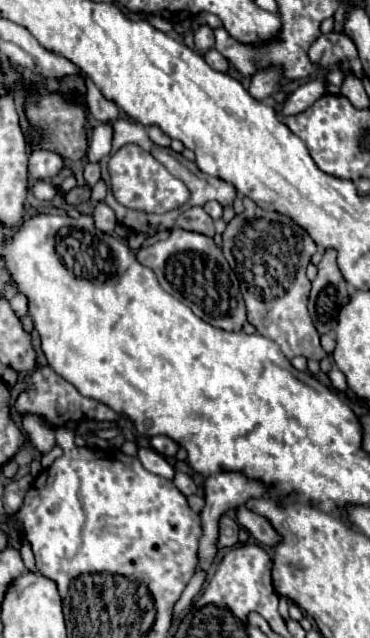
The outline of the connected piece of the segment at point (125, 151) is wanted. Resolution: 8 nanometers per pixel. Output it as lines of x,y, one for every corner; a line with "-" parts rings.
136,144
122,146
116,154
112,154
108,162
108,174
112,180
114,198
132,210
142,210
146,214
166,214
190,200
190,190
186,184
174,178
164,166
160,166
160,162
156,162
156,158
152,158
152,154
140,150

